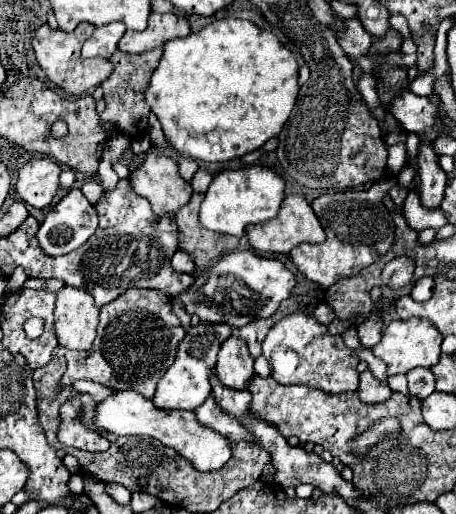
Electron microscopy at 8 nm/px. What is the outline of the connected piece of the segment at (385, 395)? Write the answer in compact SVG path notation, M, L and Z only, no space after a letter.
M364 371L364 373L360 373L358 395L360 395L362 403L382 403L382 401L390 399L392 389L388 387L386 381L378 381L370 371Z

